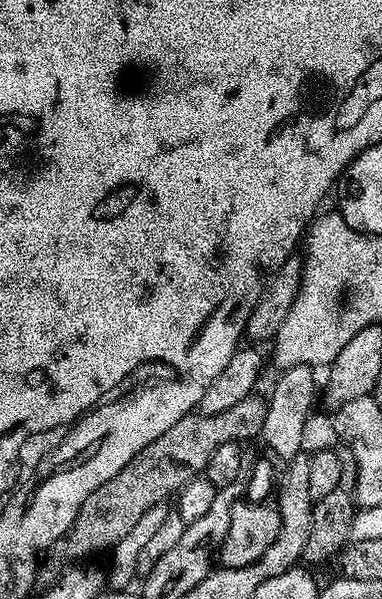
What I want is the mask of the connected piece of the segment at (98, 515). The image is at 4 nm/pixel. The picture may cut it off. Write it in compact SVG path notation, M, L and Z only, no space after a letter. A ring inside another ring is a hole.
M254 394L243 398L231 406L231 410L223 410L223 414L203 416L190 414L179 418L167 434L159 434L155 442L143 446L115 478L107 478L99 490L87 494L87 502L79 506L79 514L75 518L73 527L65 535L64 540L56 540L51 549L51 556L61 560L75 560L71 562L85 562L88 556L96 552L112 549L123 538L123 534L131 531L131 526L143 518L146 510L151 506L168 501L174 494L180 493L188 480L202 475L211 458L215 454L215 446L246 442L254 436L260 437L263 430L263 418L267 418L267 403L260 395Z

